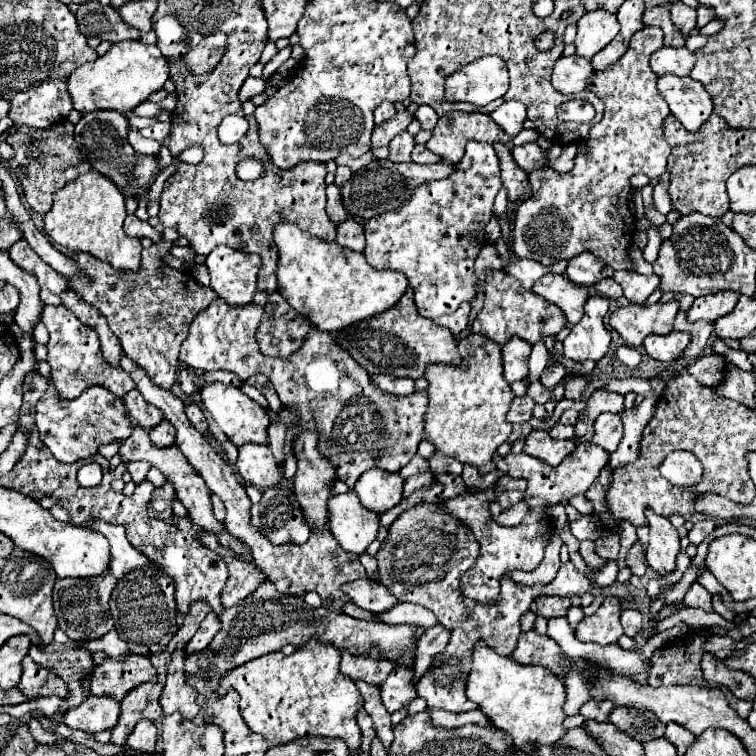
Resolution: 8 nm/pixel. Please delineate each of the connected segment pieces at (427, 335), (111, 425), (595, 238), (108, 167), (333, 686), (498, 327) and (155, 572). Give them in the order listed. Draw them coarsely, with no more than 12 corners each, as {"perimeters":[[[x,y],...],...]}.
{"perimeters":[[[392,309],[334,333],[370,375],[418,379],[462,361],[450,329]],[[50,384],[36,403],[42,443],[62,463],[126,441],[134,429],[124,401],[86,389],[64,401]],[[662,29],[586,85],[604,105],[570,173],[530,173],[512,253],[634,271],[630,177],[666,171]],[[86,113],[74,139],[92,169],[146,201],[156,157],[136,157],[128,119]],[[310,641],[230,671],[246,725],[274,745],[360,749],[362,697]],[[486,271],[472,331],[498,345],[566,327],[560,307],[506,271]],[[156,563],[112,591],[114,629],[136,655],[178,631],[174,581]]]}

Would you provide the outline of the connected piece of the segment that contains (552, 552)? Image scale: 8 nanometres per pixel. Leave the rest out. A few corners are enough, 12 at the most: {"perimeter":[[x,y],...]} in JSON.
{"perimeter":[[552,535],[546,557],[530,573],[512,571],[518,585],[548,585],[560,569],[558,535]]}

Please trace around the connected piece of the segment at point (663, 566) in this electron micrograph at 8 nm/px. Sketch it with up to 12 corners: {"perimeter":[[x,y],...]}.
{"perimeter":[[646,511],[650,543],[646,561],[658,575],[676,571],[676,527]]}

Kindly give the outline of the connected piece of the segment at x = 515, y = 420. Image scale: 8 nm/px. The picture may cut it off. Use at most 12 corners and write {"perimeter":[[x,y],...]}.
{"perimeter":[[516,397],[508,411],[508,421],[520,425],[532,417],[534,401]]}

